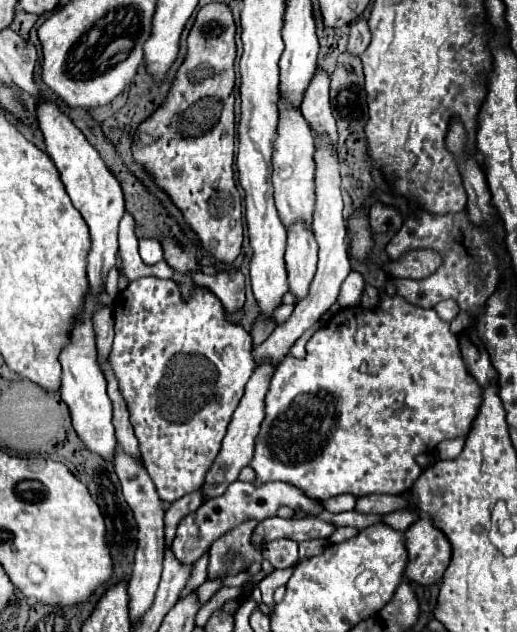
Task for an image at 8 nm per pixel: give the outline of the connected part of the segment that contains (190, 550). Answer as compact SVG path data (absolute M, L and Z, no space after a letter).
M235 480L229 484L225 494L221 494L219 498L207 500L193 514L187 514L185 518L181 518L175 540L173 540L173 552L177 554L177 560L181 560L183 564L197 562L197 558L201 558L211 548L211 544L217 538L221 538L223 534L227 534L229 530L233 530L239 524L245 524L249 520L263 522L265 518L277 516L277 510L281 506L289 506L293 510L303 510L307 516L319 516L325 510L323 502L319 498L307 498L307 494L303 490L297 490L297 486L287 484L287 482L265 482L261 486L255 486L253 482Z

